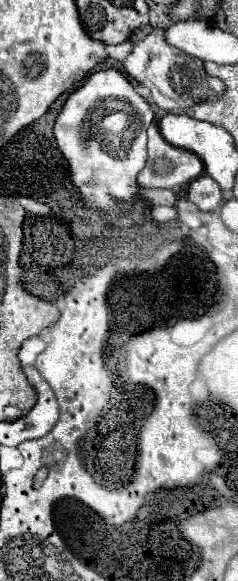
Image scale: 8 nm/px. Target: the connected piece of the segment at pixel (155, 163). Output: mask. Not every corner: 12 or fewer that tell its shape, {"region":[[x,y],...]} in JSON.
{"region":[[148,128],[148,162],[140,188],[178,190],[204,172],[194,152]]}

